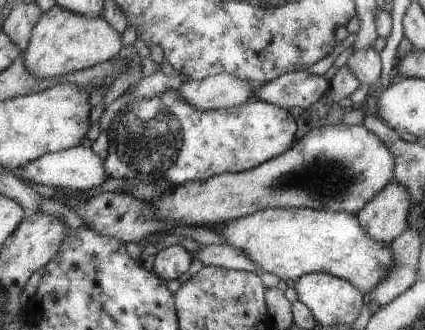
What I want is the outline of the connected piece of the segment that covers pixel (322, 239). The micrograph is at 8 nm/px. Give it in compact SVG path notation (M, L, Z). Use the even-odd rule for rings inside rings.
M263 208L255 214L221 221L215 231L223 236L225 245L243 250L259 268L259 273L270 272L284 281L322 272L347 280L365 294L375 288L375 284L387 276L387 268L395 264L389 246L371 240L371 236L363 232L357 216L343 211Z

